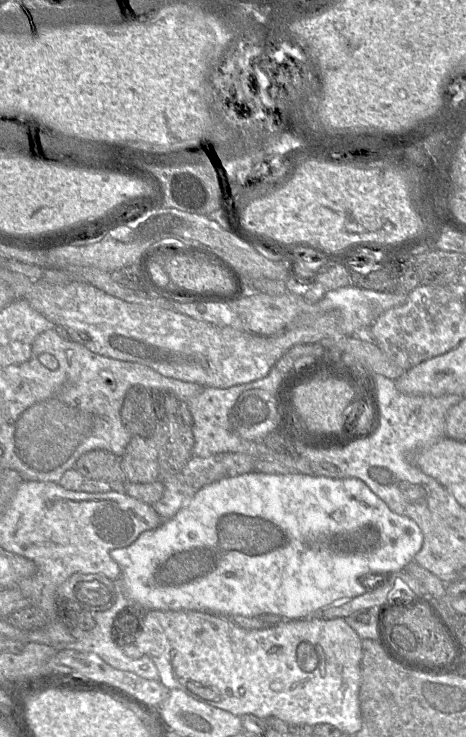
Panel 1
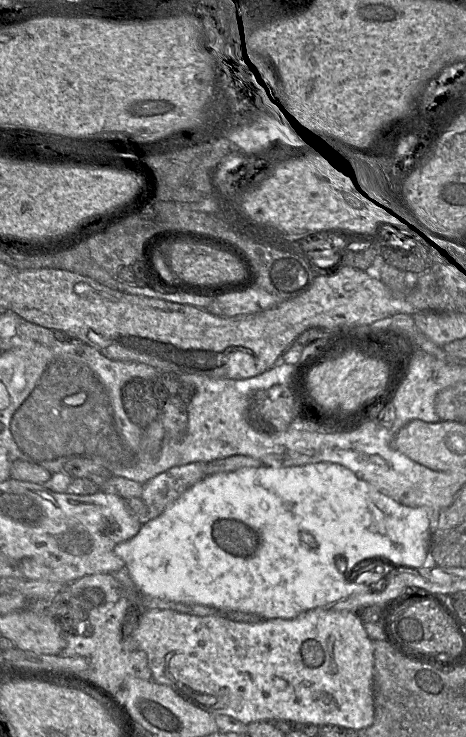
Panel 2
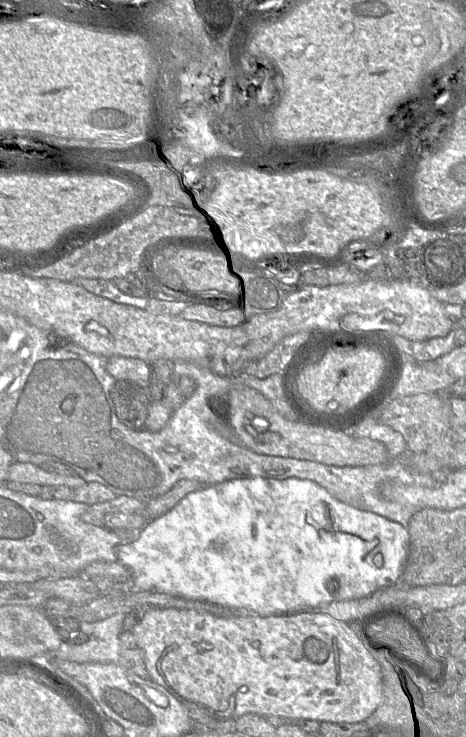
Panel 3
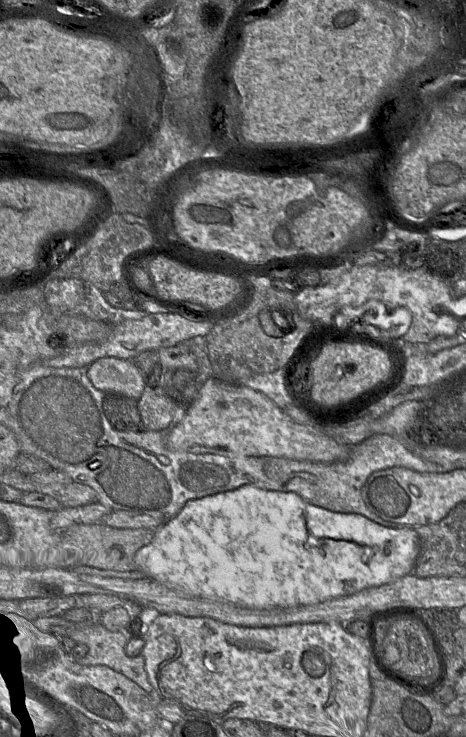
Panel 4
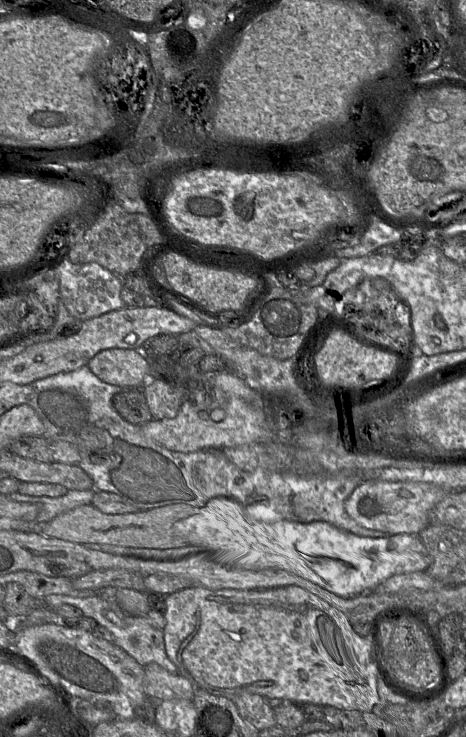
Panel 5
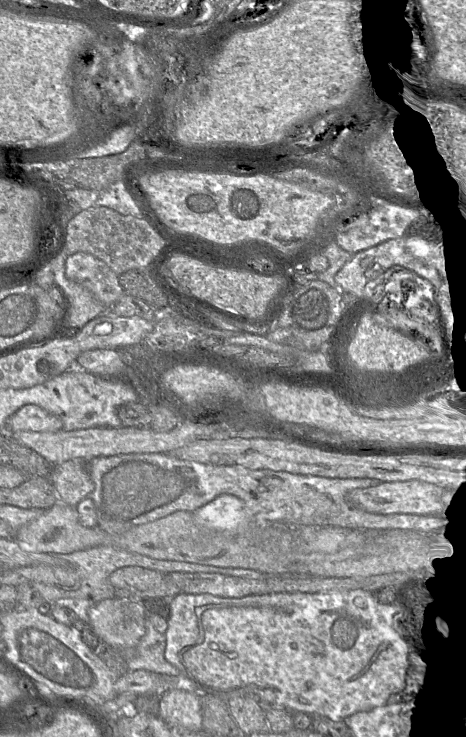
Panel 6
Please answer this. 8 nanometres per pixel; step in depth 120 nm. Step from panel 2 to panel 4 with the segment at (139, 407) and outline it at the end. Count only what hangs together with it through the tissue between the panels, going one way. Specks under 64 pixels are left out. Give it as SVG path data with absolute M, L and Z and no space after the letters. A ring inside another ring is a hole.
M106 393L103 412L111 425L122 431L141 431L143 421L138 409L138 400L122 394Z

